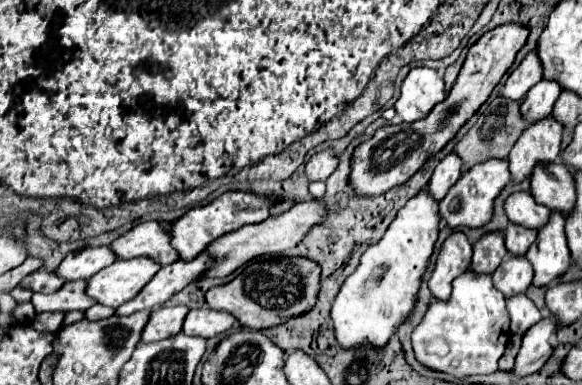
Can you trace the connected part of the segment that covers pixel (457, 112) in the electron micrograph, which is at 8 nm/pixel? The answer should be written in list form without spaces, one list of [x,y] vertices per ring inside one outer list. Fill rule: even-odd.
[[[502,24],[494,30],[484,32],[468,50],[464,66],[458,74],[456,84],[448,92],[446,100],[442,100],[430,114],[418,122],[402,122],[380,128],[372,138],[362,142],[352,156],[352,172],[350,182],[360,196],[376,196],[384,194],[390,188],[408,182],[420,166],[434,154],[438,154],[456,134],[458,130],[472,118],[478,108],[488,100],[494,86],[502,80],[502,76],[514,64],[518,50],[526,44],[528,30],[522,24]]]

